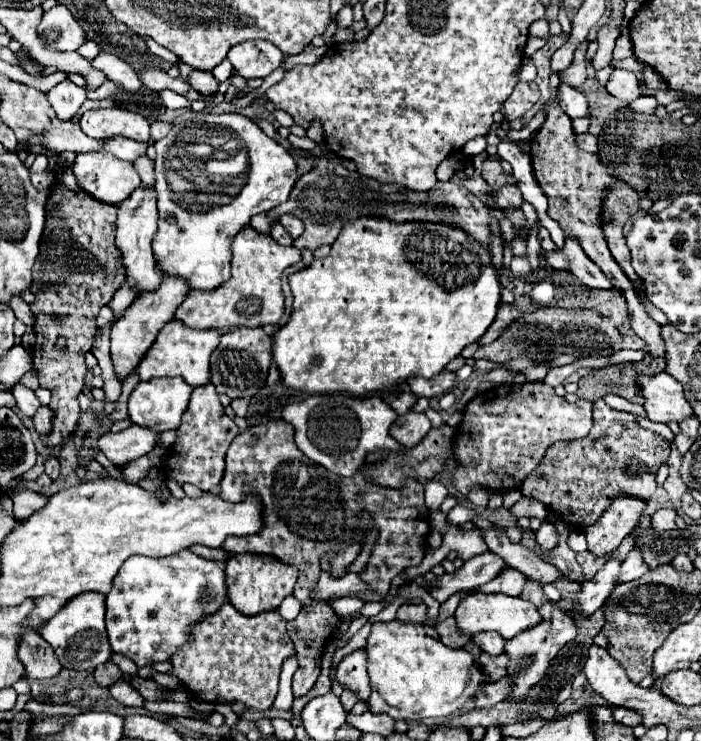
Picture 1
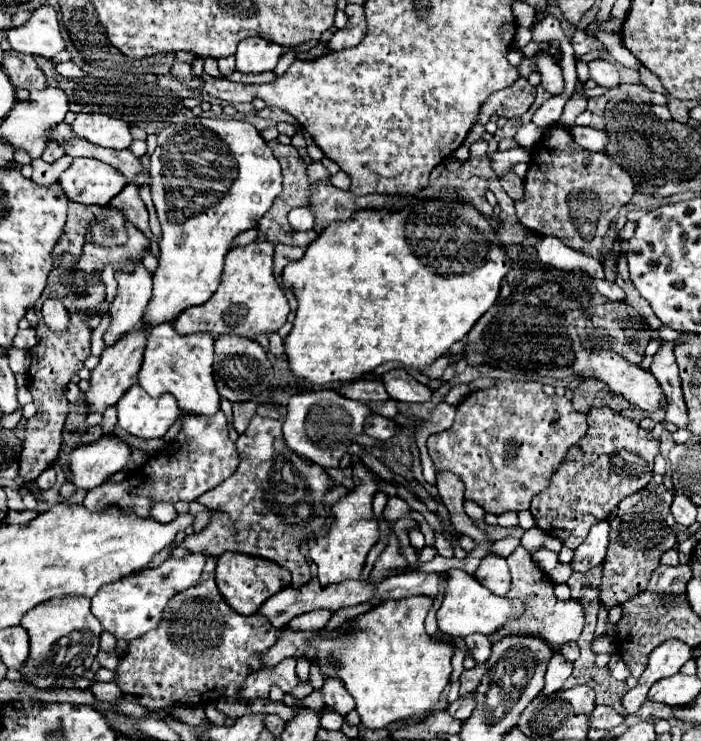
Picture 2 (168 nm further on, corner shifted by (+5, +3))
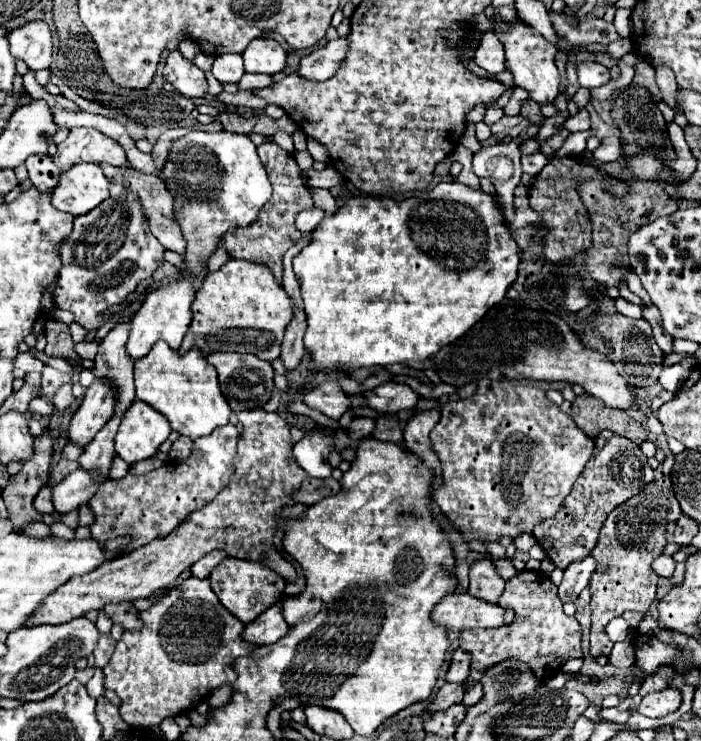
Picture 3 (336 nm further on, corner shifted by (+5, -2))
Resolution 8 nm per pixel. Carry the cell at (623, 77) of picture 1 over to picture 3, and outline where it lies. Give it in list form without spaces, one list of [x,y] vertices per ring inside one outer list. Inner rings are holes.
[[[594,60],[578,64],[578,82],[584,88],[596,88],[610,82],[610,70]]]

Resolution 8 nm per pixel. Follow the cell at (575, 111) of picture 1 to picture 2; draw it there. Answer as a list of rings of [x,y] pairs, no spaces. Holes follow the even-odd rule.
[[[542,53],[536,61],[534,71],[540,73],[540,85],[550,93],[550,95],[560,95],[564,89],[564,79],[562,79],[562,69],[560,65],[554,63],[554,59],[548,53]]]

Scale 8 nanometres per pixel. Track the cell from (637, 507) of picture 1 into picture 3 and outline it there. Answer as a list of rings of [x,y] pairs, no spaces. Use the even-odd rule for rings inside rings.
[[[588,554],[584,560],[578,560],[576,564],[570,564],[564,572],[564,580],[560,584],[560,600],[562,602],[574,602],[576,596],[588,586],[590,576],[596,568],[596,560],[592,554]]]

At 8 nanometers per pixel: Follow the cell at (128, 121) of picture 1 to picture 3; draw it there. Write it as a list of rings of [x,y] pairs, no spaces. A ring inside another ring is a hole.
[[[72,128],[68,138],[58,144],[58,154],[54,156],[54,164],[60,170],[70,170],[80,162],[108,162],[112,166],[124,166],[126,154],[124,148],[94,128]]]

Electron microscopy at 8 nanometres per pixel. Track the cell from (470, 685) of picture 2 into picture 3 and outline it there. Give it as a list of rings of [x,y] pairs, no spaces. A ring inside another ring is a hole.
[[[446,682],[436,698],[434,698],[434,704],[430,710],[448,710],[450,706],[454,704],[462,704],[462,696],[464,696],[464,684],[452,684],[452,682]]]

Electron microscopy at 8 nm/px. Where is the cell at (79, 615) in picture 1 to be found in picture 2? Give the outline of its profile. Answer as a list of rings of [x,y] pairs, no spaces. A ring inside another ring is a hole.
[[[64,599],[64,603],[44,603],[40,607],[34,607],[22,617],[20,627],[24,627],[30,637],[30,653],[24,661],[24,667],[20,669],[20,675],[24,683],[30,683],[38,689],[50,689],[56,679],[70,677],[76,667],[80,667],[88,657],[96,657],[98,653],[102,625],[90,611],[90,599]]]

